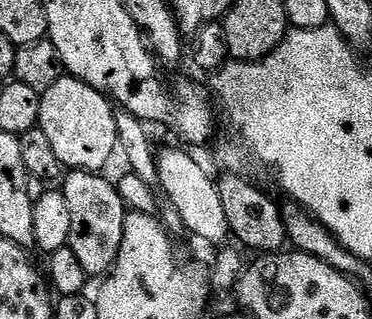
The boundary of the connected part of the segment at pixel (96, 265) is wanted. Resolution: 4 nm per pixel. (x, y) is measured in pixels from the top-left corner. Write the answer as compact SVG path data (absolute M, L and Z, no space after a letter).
M75 169L65 174L60 185L64 199L68 199L72 218L72 231L68 235L69 247L90 279L105 278L113 269L128 212L118 194L117 184L113 180L105 181L104 178L102 173L85 173L83 169Z

